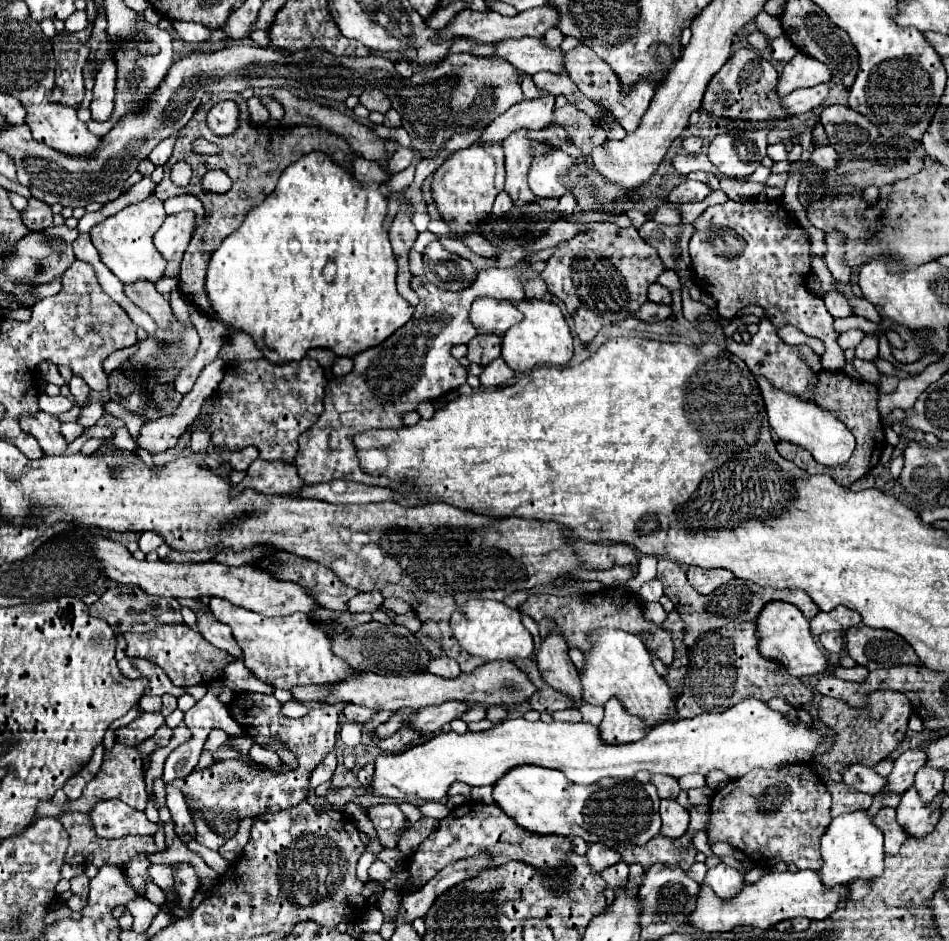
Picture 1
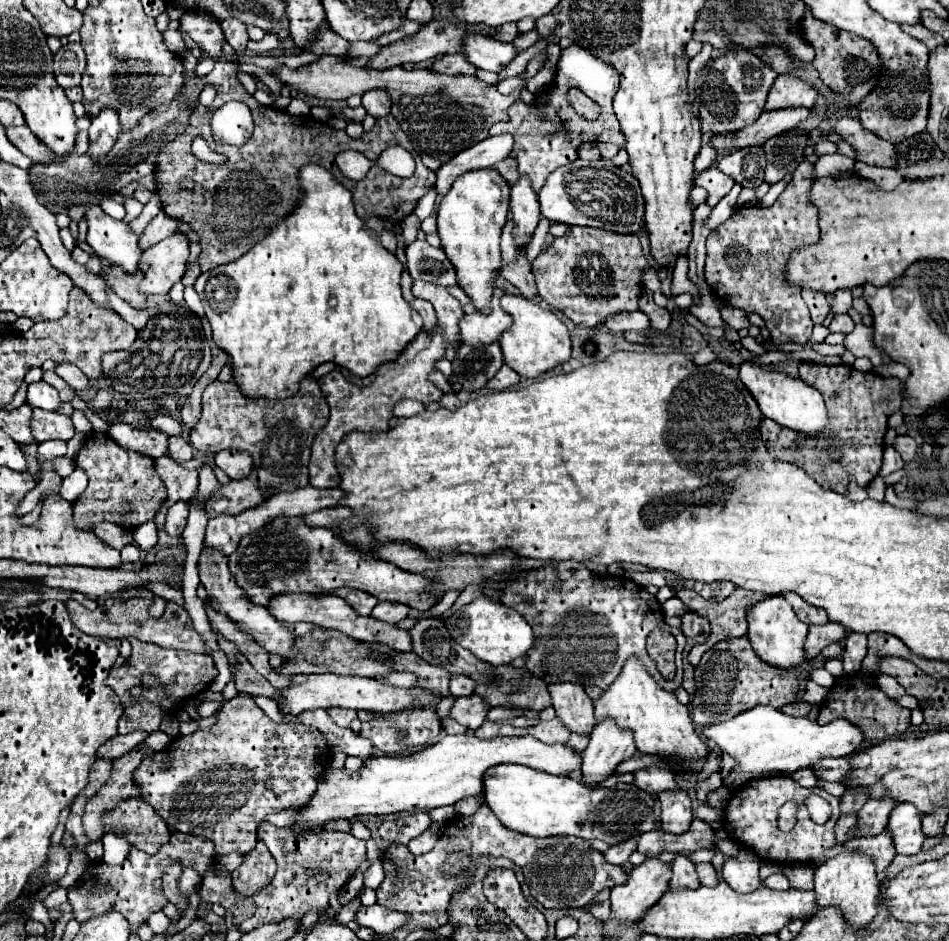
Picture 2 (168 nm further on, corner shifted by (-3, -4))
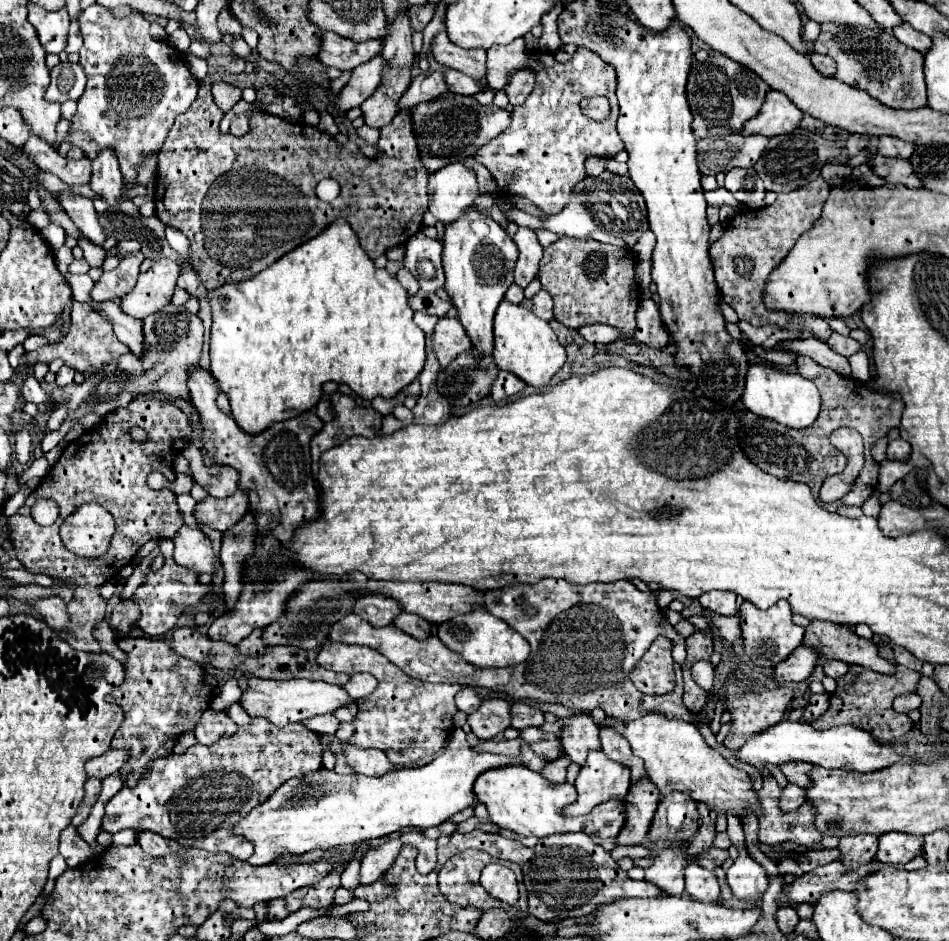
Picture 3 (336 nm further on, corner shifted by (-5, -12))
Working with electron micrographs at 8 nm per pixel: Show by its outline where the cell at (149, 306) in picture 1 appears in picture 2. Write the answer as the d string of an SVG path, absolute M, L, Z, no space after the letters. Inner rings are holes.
M112 266L110 268L110 274L108 274L108 282L112 286L112 290L122 298L126 300L132 308L144 308L146 306L146 298L148 294L144 292L138 292L138 284L142 282L142 274L126 274L122 268L116 268Z

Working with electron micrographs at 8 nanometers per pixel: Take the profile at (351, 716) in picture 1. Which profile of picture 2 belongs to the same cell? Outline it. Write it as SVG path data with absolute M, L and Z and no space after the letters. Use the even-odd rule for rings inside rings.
M330 708L328 714L332 716L332 720L338 726L350 726L350 722L358 718L358 714L354 710L350 710L350 708Z

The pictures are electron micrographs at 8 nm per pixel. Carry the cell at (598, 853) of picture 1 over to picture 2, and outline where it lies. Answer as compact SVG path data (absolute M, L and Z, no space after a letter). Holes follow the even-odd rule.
M636 838L628 840L628 842L622 842L622 844L614 844L604 852L604 858L610 864L624 864L630 858L630 854L636 850L636 844L638 844Z

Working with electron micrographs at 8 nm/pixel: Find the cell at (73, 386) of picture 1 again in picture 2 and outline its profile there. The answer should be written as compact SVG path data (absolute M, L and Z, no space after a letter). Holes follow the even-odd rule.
M60 364L56 366L56 374L68 382L70 388L76 392L82 392L88 388L88 378L74 366L74 364Z

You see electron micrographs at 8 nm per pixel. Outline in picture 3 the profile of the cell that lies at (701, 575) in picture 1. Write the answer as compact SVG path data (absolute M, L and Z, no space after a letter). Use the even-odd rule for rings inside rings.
M708 592L708 594L702 594L698 600L706 610L712 610L722 616L734 616L738 612L736 594L732 592Z

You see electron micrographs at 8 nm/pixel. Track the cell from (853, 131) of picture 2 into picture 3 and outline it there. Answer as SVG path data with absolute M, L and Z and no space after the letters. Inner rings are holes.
M880 154L870 158L870 166L874 170L874 174L882 176L888 184L892 186L908 186L908 188L922 188L922 180L914 174L912 164L908 160L900 160L900 158L884 158Z

